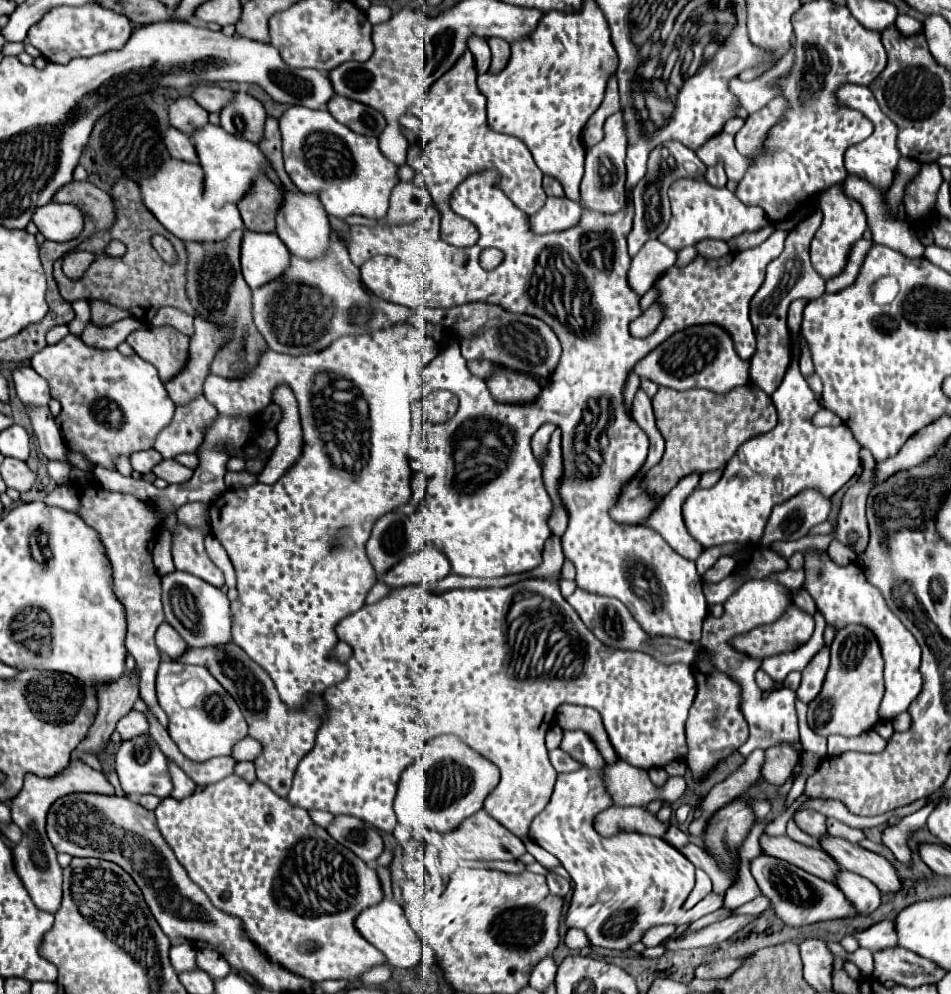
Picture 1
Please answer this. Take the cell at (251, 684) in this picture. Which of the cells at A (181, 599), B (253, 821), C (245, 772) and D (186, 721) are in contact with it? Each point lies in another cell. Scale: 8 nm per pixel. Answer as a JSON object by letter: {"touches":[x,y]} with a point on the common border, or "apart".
{"A":{"touches":[209,644]},"B":{"touches":[271,789]},"C":{"touches":[255,771]},"D":{"touches":[222,687]}}

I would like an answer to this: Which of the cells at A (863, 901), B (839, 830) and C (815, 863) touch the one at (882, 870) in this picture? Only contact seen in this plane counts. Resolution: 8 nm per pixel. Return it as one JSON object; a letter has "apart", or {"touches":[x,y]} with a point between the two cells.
{"A":{"touches":[863,877]},"B":{"touches":[843,839]},"C":{"touches":[830,857]}}

